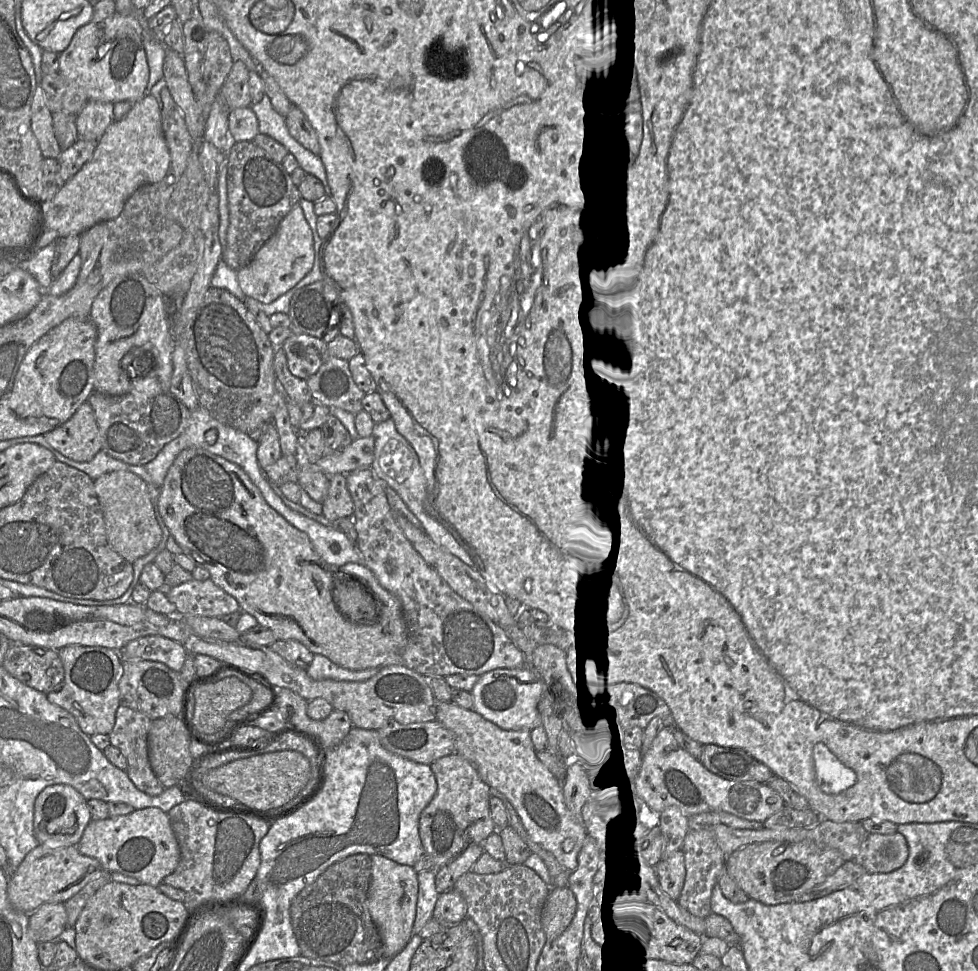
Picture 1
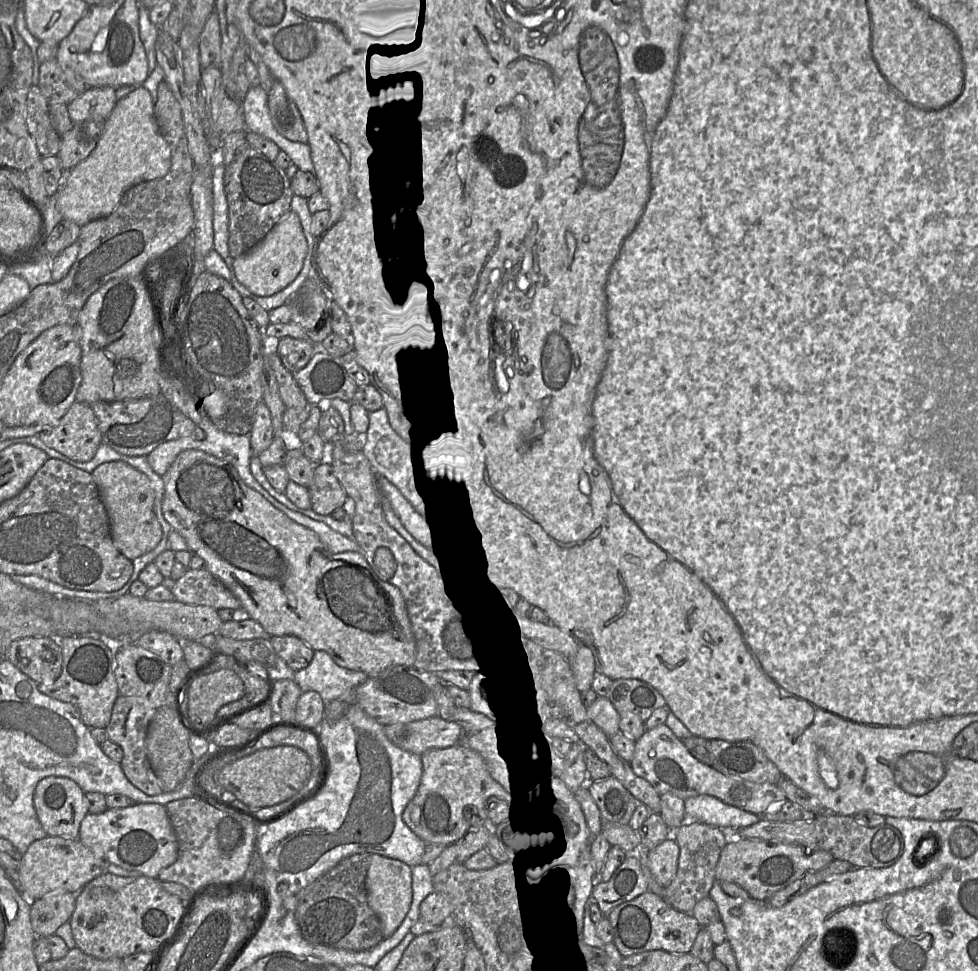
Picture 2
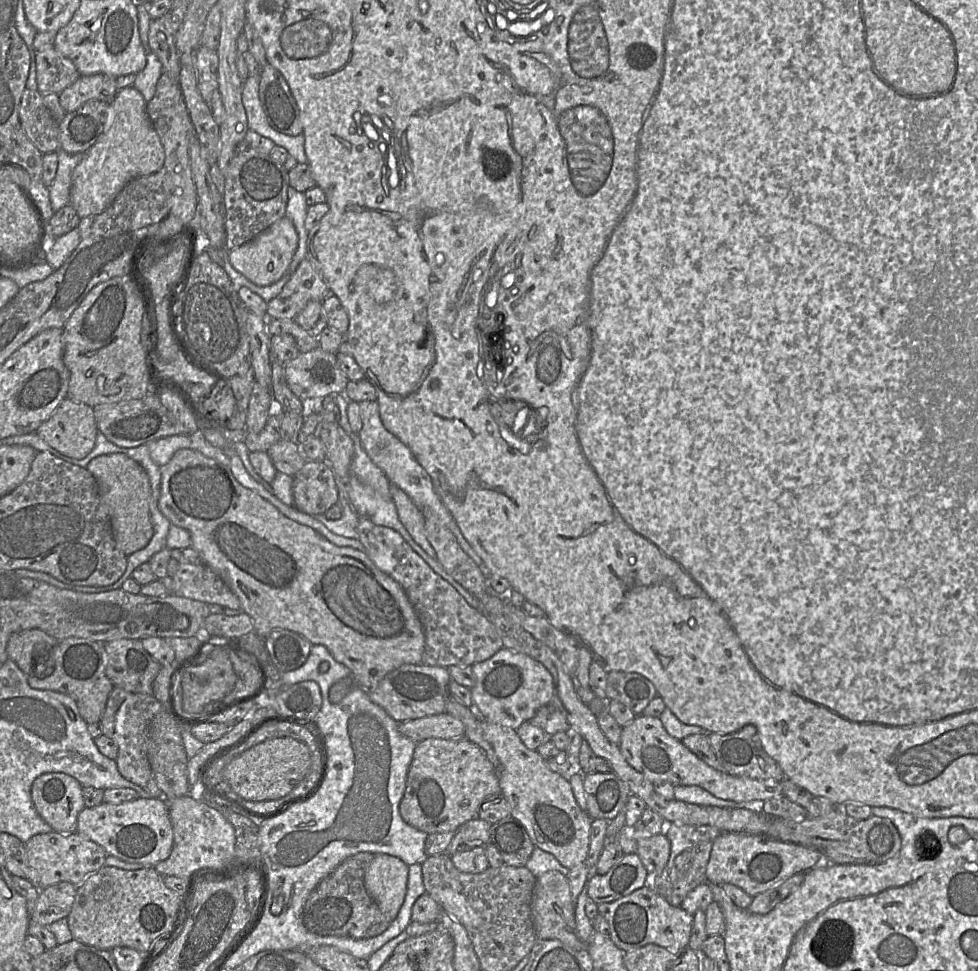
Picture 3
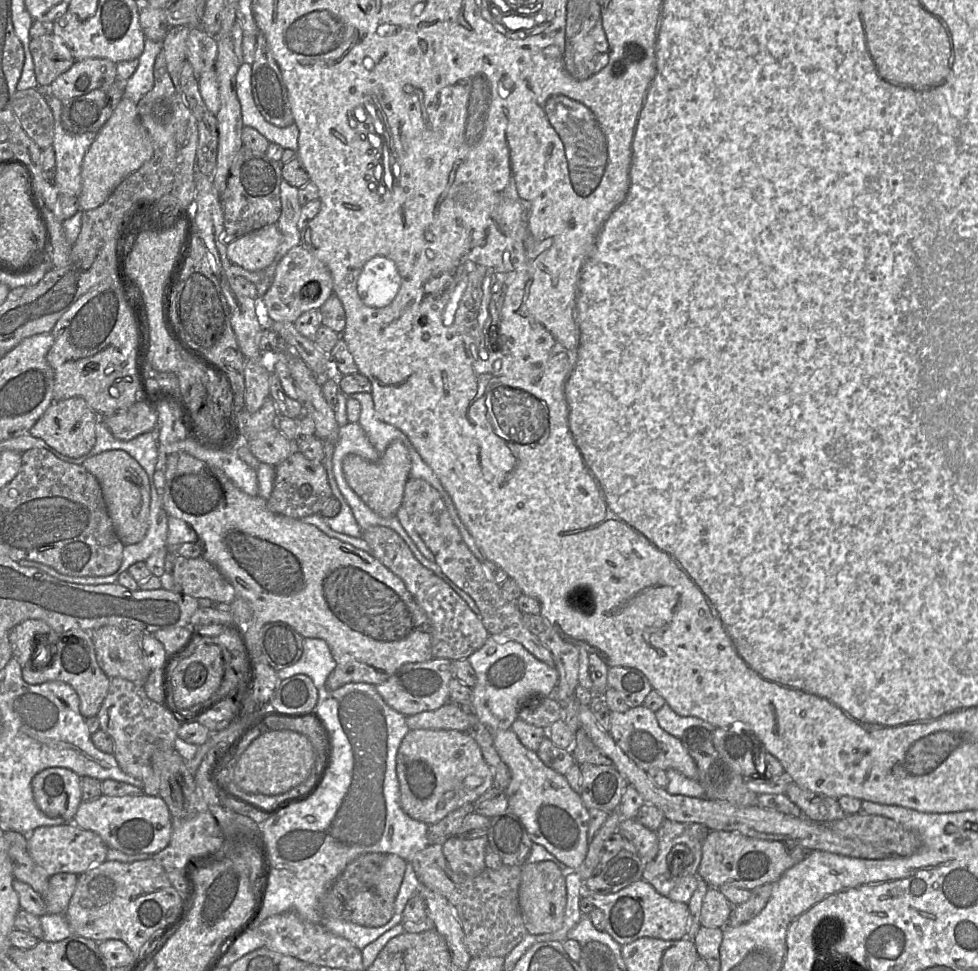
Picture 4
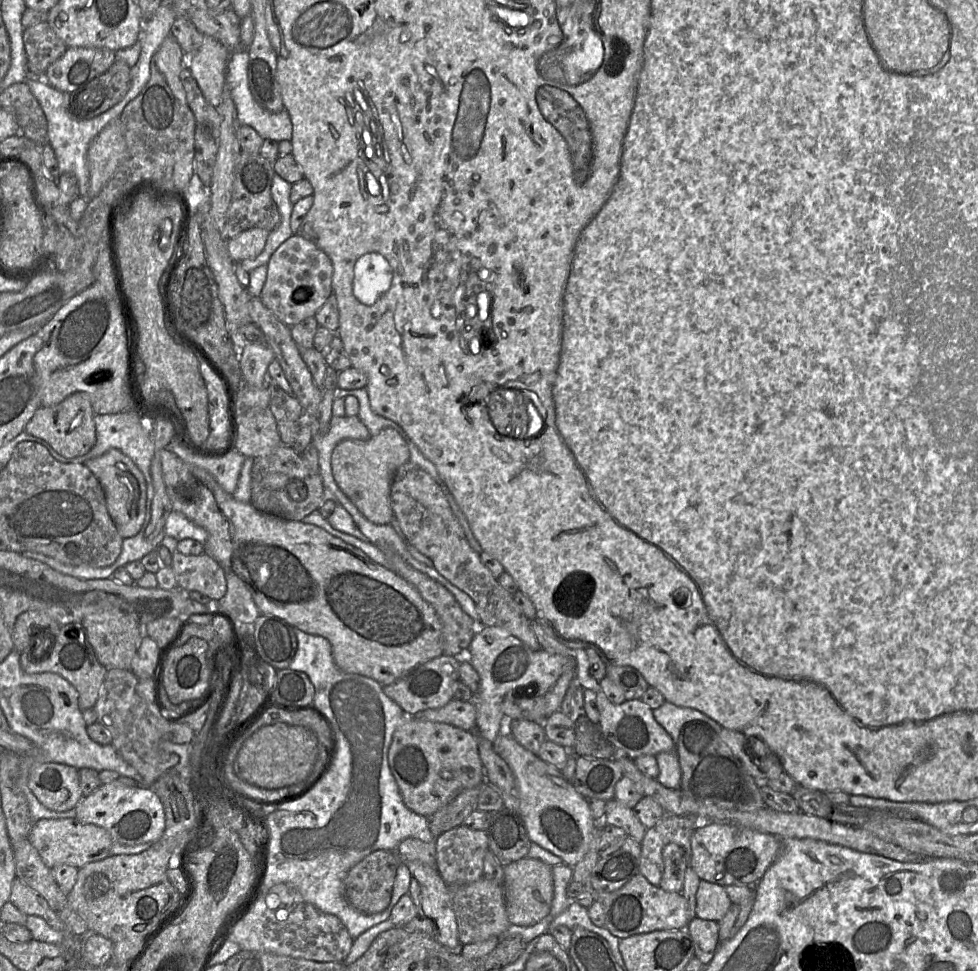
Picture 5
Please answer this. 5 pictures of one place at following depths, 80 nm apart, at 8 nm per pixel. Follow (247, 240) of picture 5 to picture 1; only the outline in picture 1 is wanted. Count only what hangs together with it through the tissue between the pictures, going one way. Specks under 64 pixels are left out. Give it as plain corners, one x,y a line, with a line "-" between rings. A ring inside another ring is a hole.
297,204
280,221
276,231
255,254
251,262
236,271
243,293
262,303
271,303
292,289
314,265
313,234
302,207

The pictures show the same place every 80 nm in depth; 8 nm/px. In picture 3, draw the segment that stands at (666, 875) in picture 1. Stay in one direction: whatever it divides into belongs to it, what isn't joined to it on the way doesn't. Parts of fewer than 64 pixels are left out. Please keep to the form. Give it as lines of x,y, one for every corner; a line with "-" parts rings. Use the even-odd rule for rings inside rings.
664,834
636,838
637,854
650,876
657,876
668,864
671,844

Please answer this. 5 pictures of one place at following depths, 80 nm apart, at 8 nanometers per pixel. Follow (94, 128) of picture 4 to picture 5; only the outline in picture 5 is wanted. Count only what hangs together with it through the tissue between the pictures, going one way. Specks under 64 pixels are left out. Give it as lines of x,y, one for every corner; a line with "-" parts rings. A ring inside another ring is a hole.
116,60
111,67
75,91
65,93
65,107
75,120
92,119
122,100
130,88
131,67

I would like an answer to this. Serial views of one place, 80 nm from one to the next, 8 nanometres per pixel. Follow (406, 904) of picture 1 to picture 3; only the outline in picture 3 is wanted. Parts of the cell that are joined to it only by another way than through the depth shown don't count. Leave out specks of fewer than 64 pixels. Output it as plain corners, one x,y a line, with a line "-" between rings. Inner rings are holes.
375,854
364,877
367,892
392,922
404,902
409,866
400,858

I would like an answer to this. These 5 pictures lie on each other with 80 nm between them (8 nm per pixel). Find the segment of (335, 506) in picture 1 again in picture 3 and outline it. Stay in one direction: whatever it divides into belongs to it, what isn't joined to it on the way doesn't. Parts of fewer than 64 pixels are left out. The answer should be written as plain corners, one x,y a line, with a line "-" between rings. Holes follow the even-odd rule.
306,460
293,476
293,506
309,515
323,515
338,503
334,472
327,461

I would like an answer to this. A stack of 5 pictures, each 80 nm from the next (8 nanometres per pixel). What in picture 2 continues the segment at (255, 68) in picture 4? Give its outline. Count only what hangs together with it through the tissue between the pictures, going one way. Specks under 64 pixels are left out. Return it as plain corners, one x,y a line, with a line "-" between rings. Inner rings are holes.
277,80
267,93
267,104
273,126
282,136
290,141
308,144
308,134
300,111

